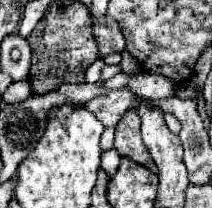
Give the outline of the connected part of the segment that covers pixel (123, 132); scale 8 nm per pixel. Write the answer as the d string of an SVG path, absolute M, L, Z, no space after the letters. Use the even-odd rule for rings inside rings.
M127 111L127 115L123 115L123 119L117 123L117 133L115 133L115 151L121 157L127 157L147 169L151 169L153 173L157 171L147 147L141 141L141 123L139 123L139 115L135 115L135 111Z

